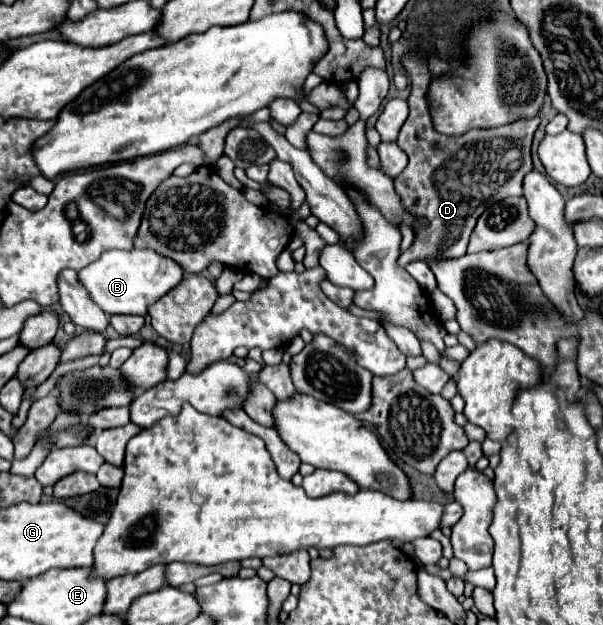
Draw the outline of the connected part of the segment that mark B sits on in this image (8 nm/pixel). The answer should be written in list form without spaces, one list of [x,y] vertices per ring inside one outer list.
[[[133,248],[133,250],[109,250],[103,252],[99,260],[95,260],[93,264],[89,264],[87,268],[83,268],[79,272],[79,280],[85,284],[85,288],[91,294],[91,300],[97,302],[97,306],[105,312],[105,314],[139,314],[145,316],[147,310],[153,302],[157,302],[165,292],[169,292],[171,288],[175,288],[185,276],[185,270],[181,268],[181,264],[177,264],[175,260],[169,260],[165,256],[161,256],[159,252],[153,252],[151,248]]]

